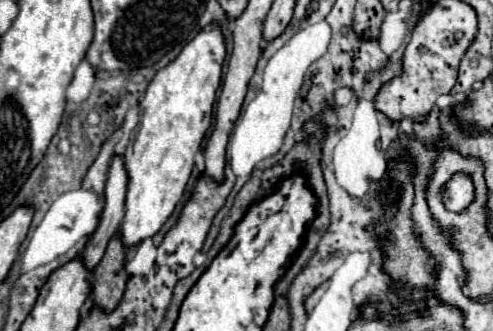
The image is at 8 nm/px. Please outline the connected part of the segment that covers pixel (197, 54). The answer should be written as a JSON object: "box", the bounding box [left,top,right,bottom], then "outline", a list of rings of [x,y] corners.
{"box":[119,28,225,248],"outline":[[[219,28],[199,32],[181,54],[149,82],[147,92],[139,102],[139,124],[131,132],[129,152],[123,156],[129,182],[119,236],[125,248],[137,246],[141,240],[155,236],[181,200],[195,166],[195,154],[211,126],[225,52],[225,40]]]}

